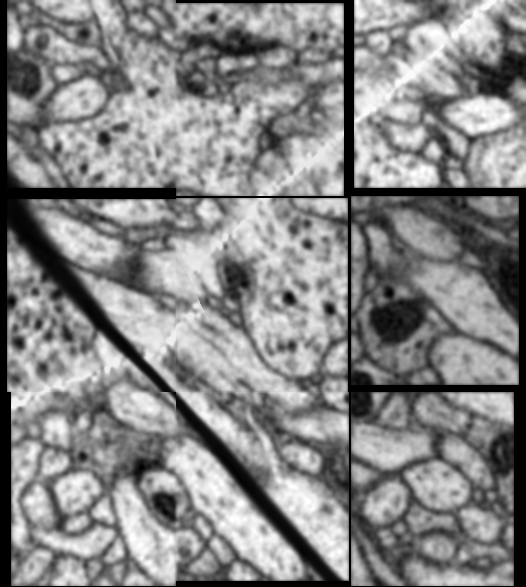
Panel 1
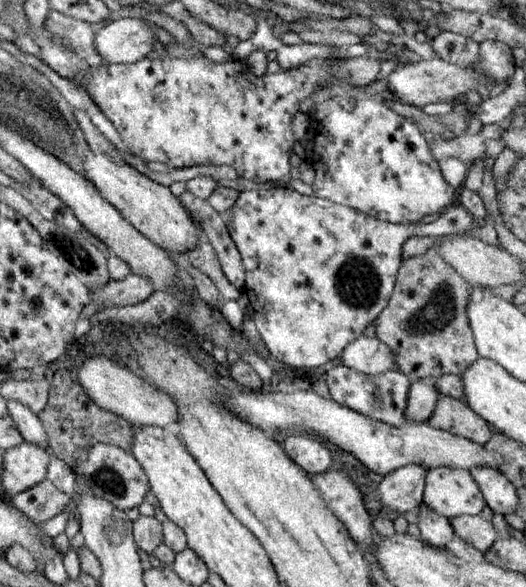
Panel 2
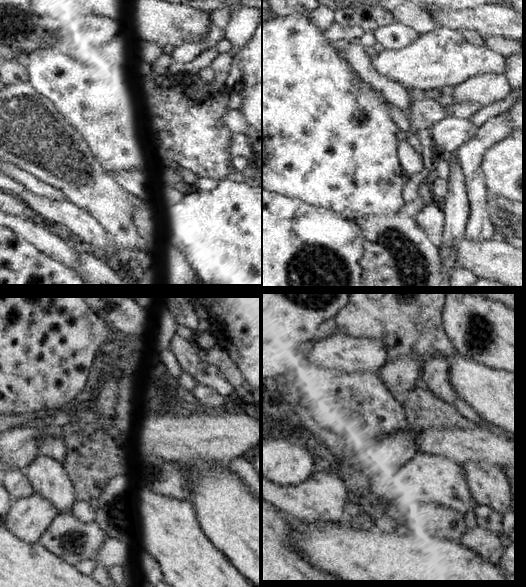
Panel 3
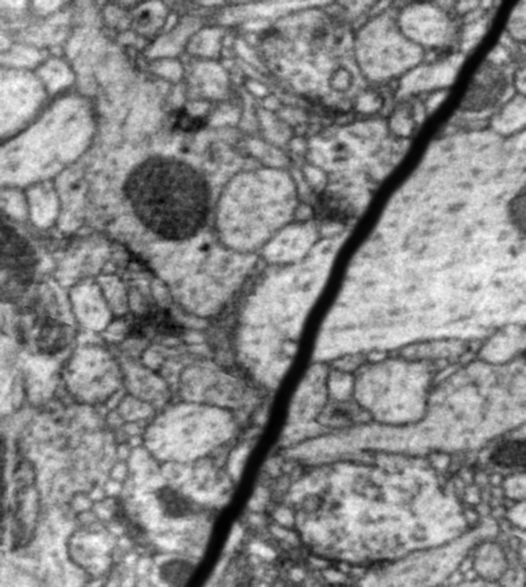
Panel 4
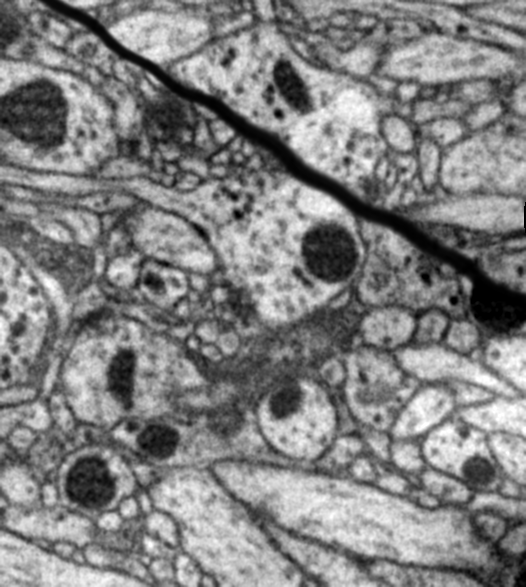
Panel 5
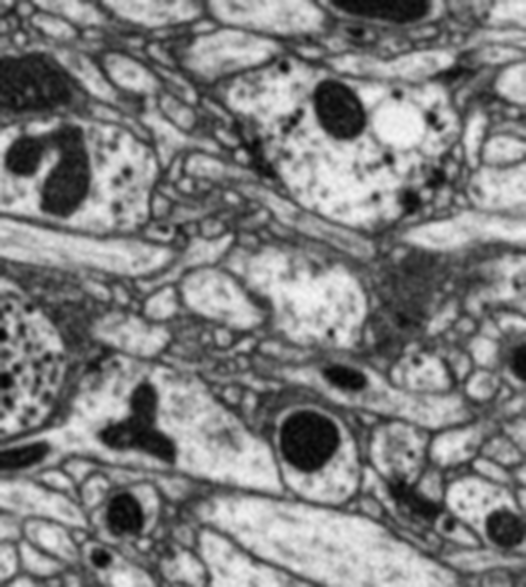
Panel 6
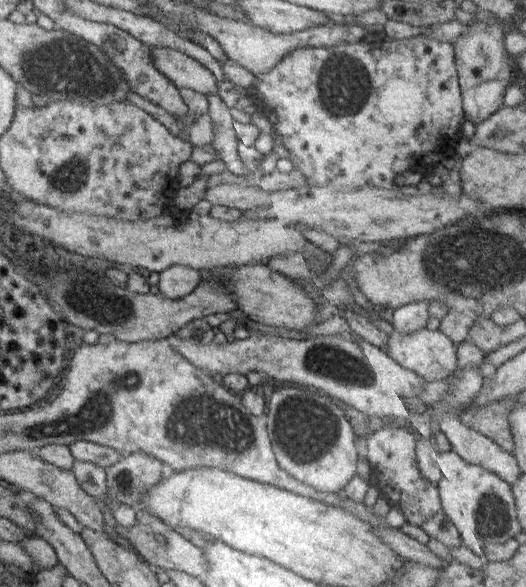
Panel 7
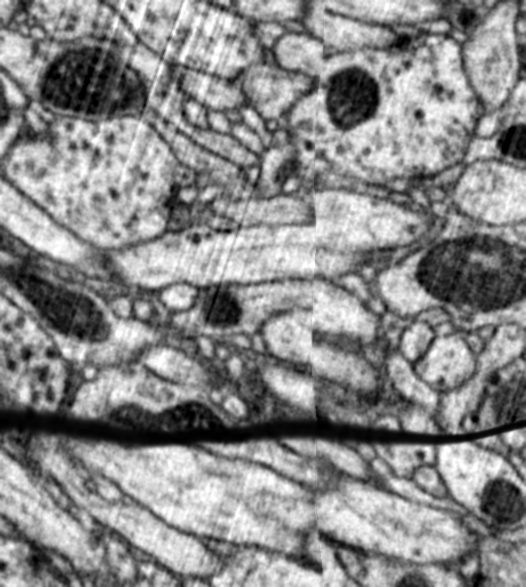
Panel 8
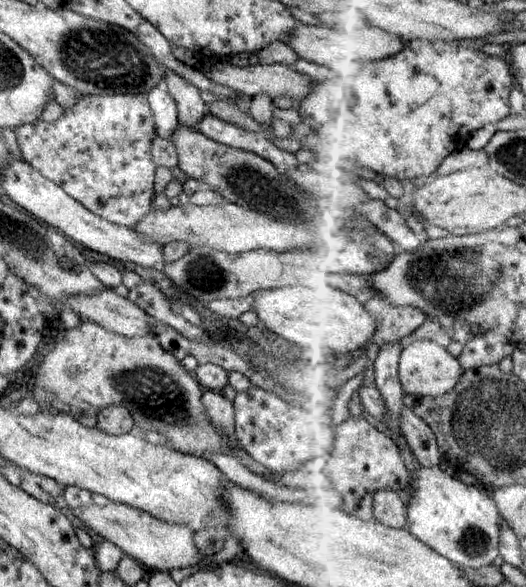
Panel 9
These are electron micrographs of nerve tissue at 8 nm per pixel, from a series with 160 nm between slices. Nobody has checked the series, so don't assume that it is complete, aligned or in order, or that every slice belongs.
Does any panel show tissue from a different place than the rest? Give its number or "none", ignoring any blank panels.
4

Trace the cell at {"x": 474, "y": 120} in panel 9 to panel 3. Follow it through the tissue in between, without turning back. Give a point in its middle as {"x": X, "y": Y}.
{"x": 323, "y": 138}

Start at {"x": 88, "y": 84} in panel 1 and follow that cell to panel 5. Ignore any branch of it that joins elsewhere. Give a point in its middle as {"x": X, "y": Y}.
{"x": 148, "y": 37}

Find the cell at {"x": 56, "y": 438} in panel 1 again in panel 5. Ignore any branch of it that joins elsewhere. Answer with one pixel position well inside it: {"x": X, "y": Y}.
{"x": 15, "y": 481}

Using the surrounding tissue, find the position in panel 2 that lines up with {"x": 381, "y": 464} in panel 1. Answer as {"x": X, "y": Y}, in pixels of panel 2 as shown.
{"x": 401, "y": 467}

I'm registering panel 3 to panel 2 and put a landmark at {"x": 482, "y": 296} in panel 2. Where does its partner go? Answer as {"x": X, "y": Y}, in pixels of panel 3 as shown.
{"x": 457, "y": 281}

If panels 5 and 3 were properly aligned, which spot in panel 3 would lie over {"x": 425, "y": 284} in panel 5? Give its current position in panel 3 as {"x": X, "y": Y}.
{"x": 411, "y": 314}

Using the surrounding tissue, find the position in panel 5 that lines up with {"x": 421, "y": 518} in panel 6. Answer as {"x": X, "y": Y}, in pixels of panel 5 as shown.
{"x": 398, "y": 469}

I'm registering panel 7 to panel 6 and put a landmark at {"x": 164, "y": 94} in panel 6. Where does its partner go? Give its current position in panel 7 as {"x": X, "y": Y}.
{"x": 181, "y": 79}

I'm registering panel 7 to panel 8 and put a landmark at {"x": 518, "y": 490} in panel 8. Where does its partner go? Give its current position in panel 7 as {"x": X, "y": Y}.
{"x": 513, "y": 507}

